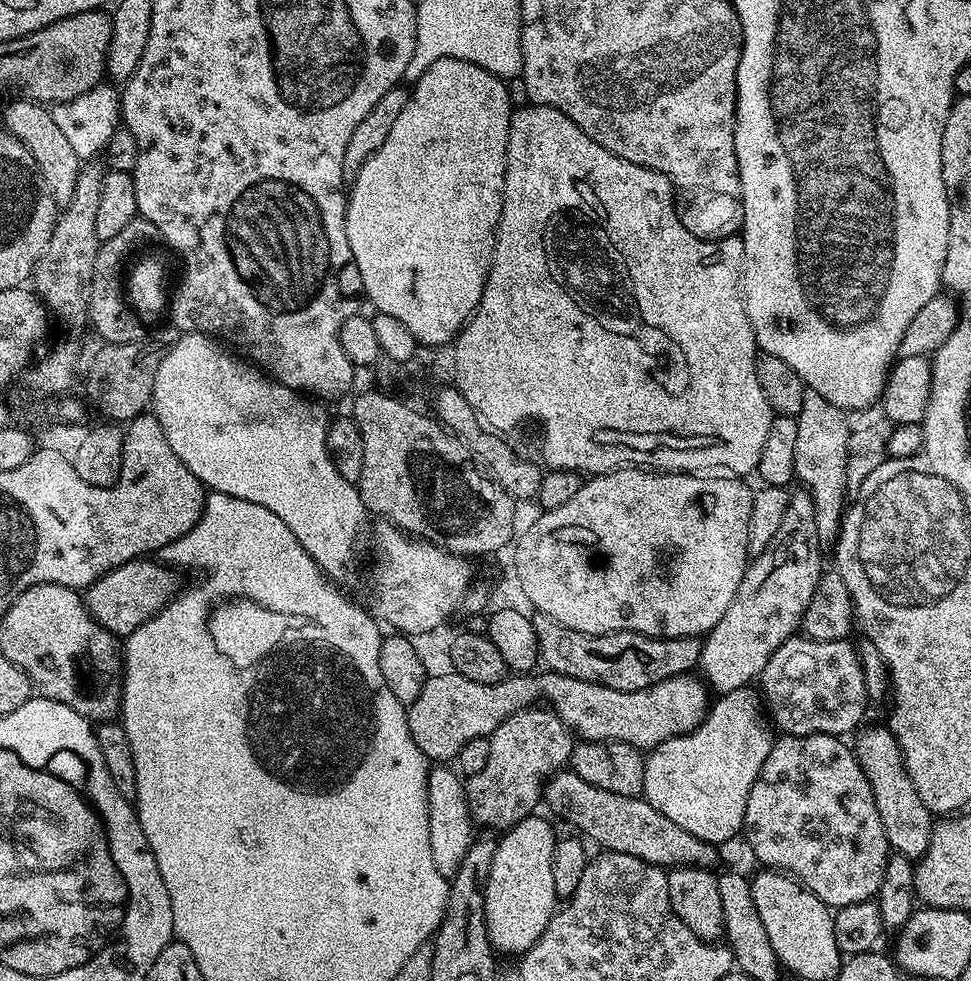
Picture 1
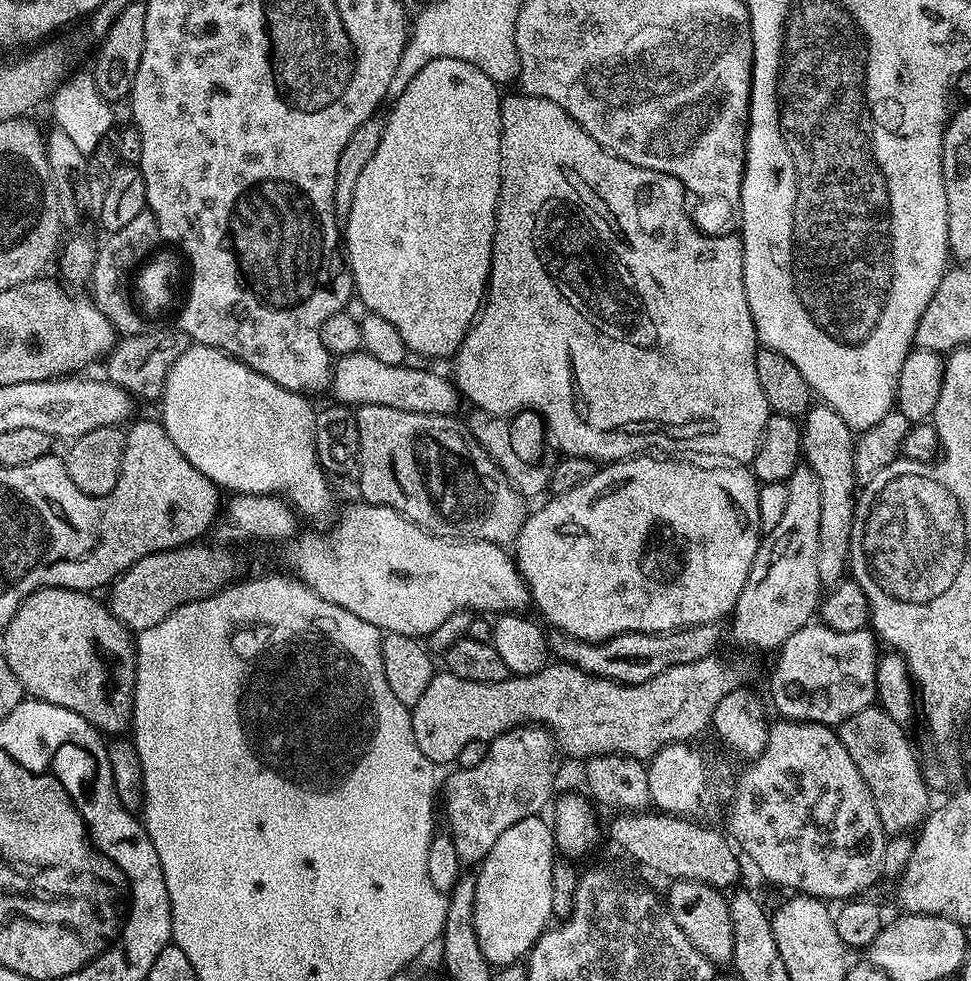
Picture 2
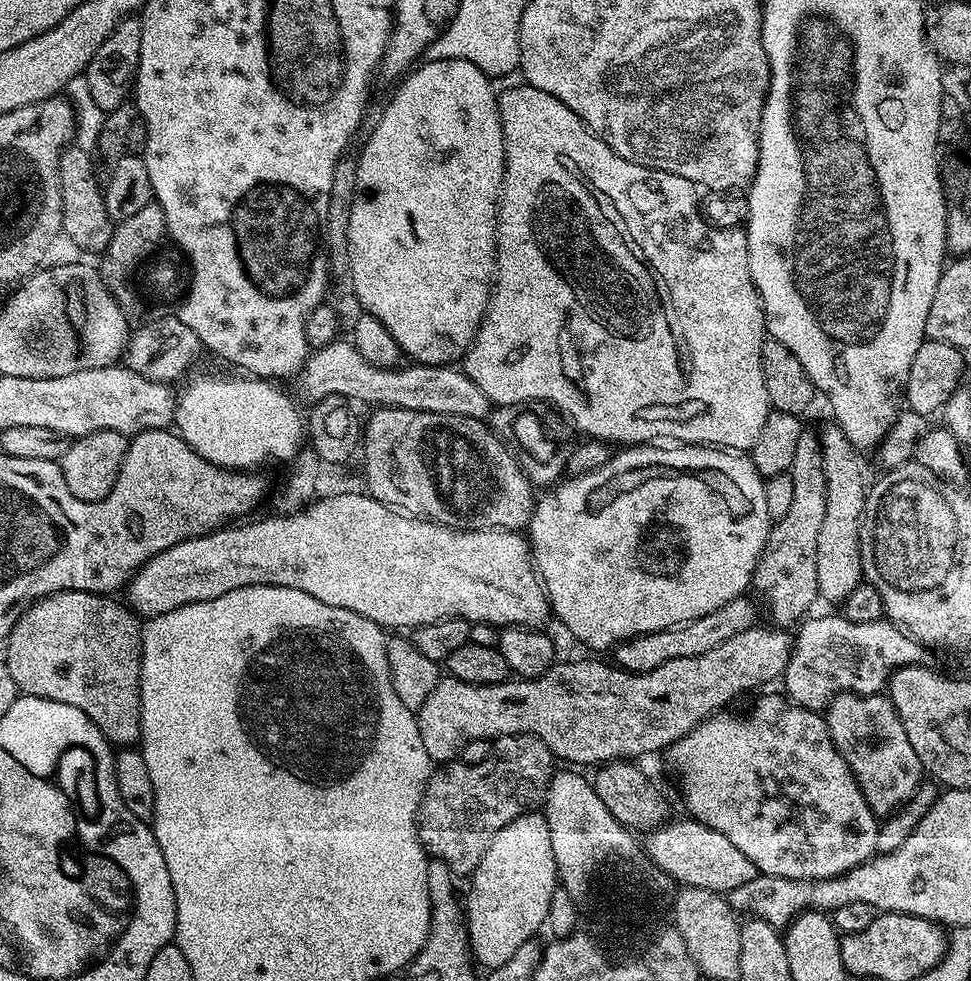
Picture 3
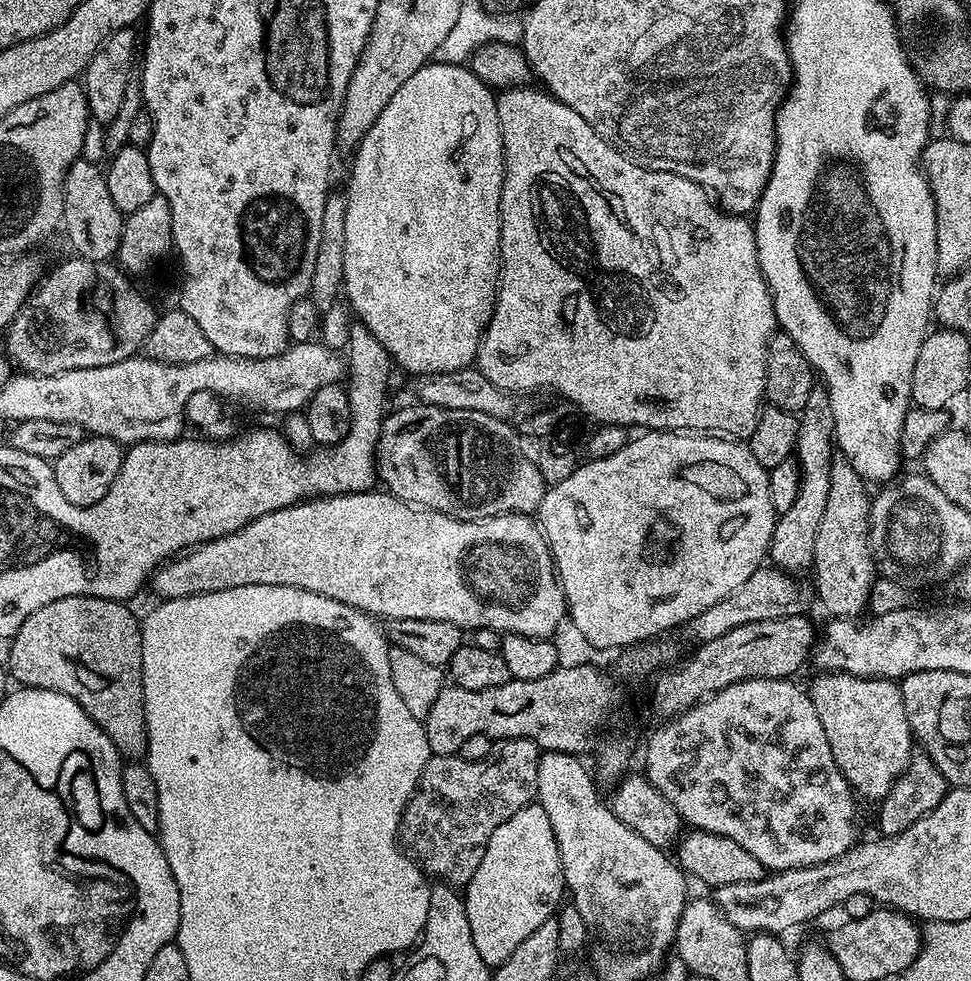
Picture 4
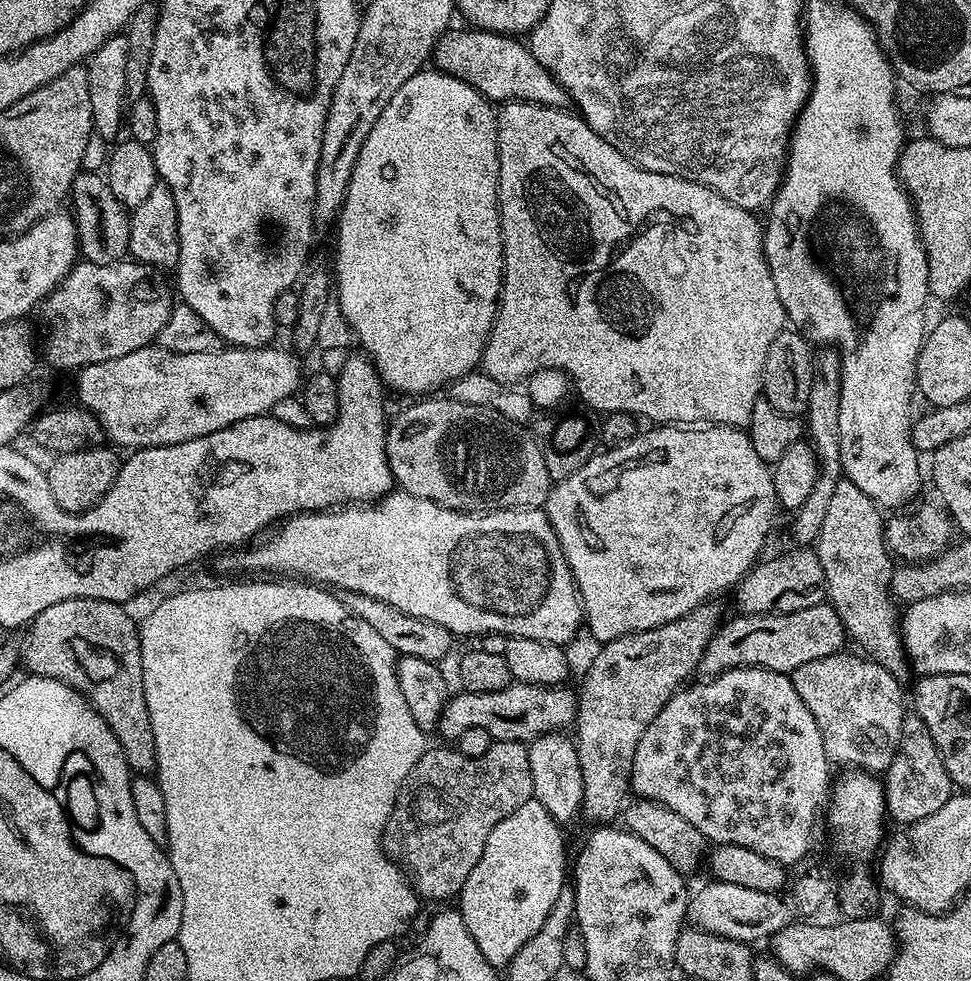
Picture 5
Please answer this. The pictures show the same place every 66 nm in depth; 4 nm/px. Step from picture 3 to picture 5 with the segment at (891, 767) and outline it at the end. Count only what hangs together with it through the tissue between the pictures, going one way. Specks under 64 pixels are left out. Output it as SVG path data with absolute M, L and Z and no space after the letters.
M837 654L835 656L827 656L821 660L814 662L806 662L802 666L798 666L790 675L792 677L792 685L794 690L798 690L798 698L802 698L802 702L806 702L806 710L810 710L810 714L814 714L814 722L818 722L818 730L822 730L822 742L824 749L828 755L829 761L833 765L844 764L840 766L847 766L852 770L859 770L871 774L887 773L888 768L892 765L892 759L896 756L896 751L900 748L900 735L902 734L902 726L904 725L904 718L906 709L904 709L904 700L906 704L906 692L900 689L901 681L892 673L887 672L880 664L876 664L873 660L860 656L844 656L845 654Z

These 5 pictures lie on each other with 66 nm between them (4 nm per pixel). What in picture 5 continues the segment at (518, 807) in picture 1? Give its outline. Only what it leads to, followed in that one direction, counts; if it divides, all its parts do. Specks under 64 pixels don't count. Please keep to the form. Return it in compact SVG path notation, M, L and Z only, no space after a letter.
M498 740L493 742L490 750L486 750L486 754L482 754L482 758L466 758L455 747L444 747L448 748L429 747L422 758L418 758L408 781L400 789L382 841L384 853L404 869L416 895L425 901L459 897L466 878L470 878L470 870L474 870L474 866L478 866L478 858L482 858L490 830L494 830L498 822L510 818L522 802L533 799L527 743Z

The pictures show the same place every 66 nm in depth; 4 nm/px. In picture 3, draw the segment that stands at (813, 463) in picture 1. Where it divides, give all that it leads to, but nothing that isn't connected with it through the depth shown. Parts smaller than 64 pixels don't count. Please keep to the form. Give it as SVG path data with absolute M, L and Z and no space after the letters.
M829 422L824 429L819 429L820 449L822 450L822 470L826 470L826 518L822 518L822 530L818 530L818 596L823 600L836 600L842 602L850 594L850 590L854 590L856 585L861 583L862 573L860 570L860 515L864 509L864 497L866 495L866 483L864 484L864 468L860 465L861 453L852 445L850 440L846 438L846 434L835 422Z

